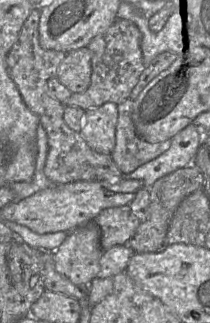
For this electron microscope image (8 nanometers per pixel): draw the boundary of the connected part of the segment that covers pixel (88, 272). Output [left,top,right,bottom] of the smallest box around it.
[52,222,103,285]

